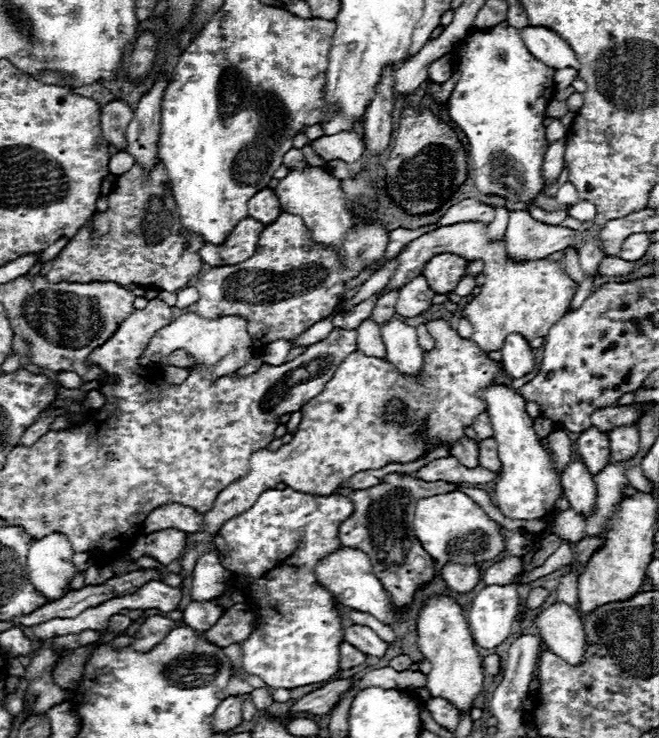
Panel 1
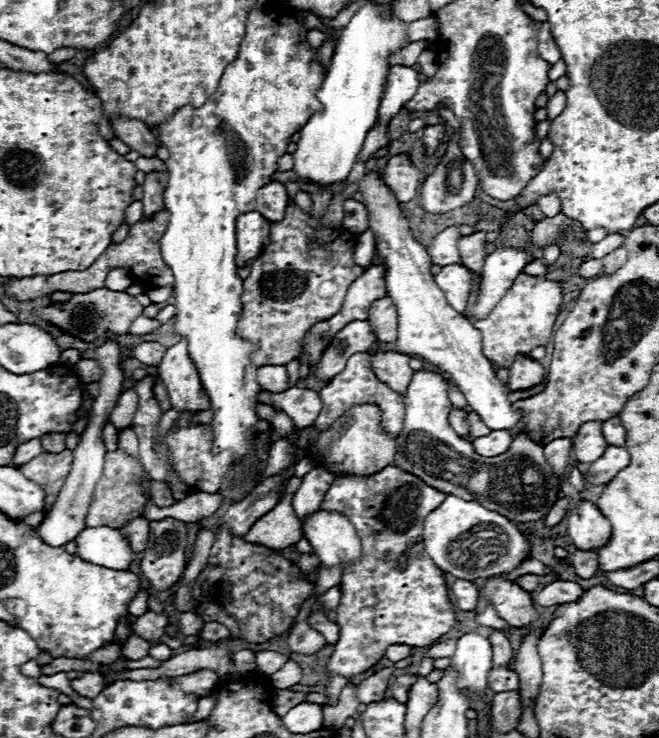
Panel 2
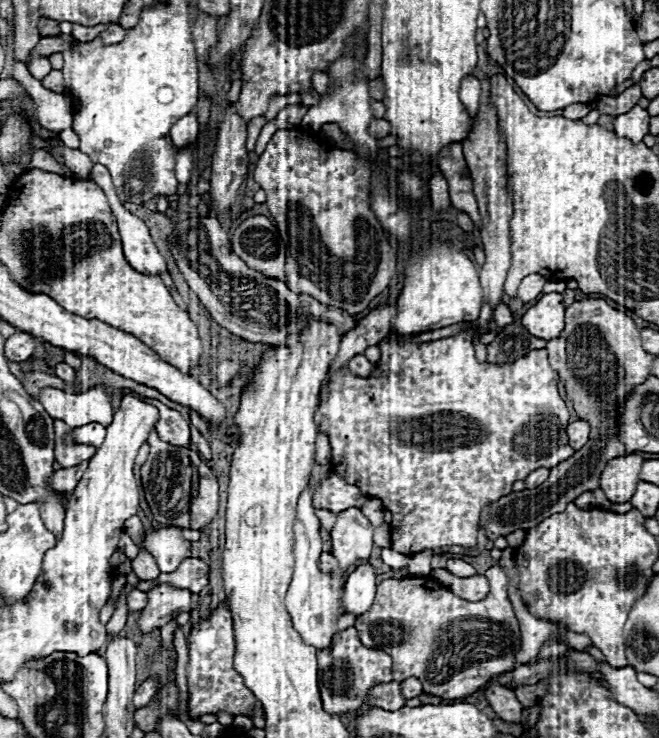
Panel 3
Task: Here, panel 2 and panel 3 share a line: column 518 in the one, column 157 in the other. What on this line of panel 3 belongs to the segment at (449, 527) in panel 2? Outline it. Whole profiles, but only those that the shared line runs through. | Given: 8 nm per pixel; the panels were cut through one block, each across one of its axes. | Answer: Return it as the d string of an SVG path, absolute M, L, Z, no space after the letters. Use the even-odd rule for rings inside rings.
M174 526L144 534L142 546L156 558L156 564L162 572L174 572L180 566L180 562L188 556L186 540L182 538L180 528Z

